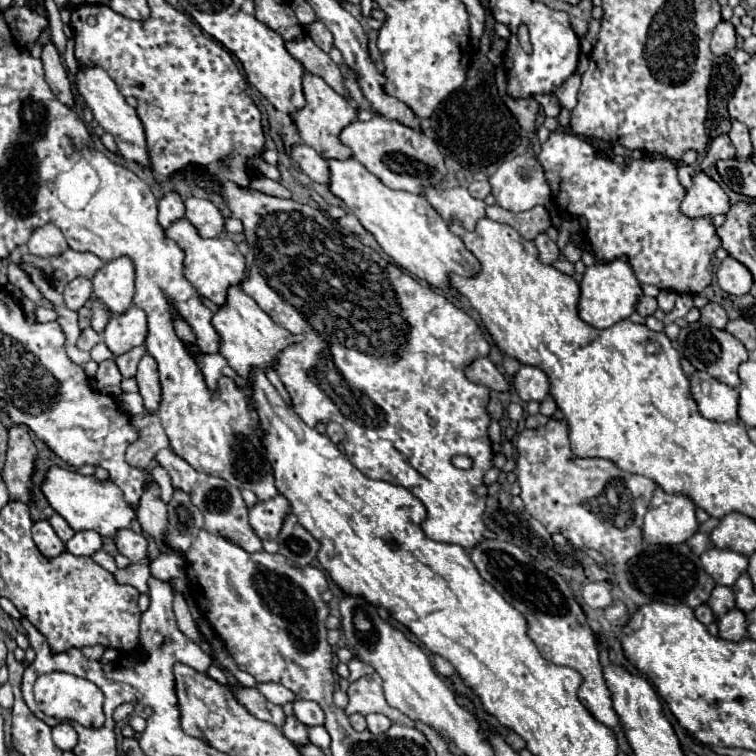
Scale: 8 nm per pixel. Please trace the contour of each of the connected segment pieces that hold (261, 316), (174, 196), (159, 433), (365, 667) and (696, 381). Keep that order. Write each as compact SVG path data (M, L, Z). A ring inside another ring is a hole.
M239 286L227 288L225 304L213 314L211 324L219 336L219 352L225 356L229 366L241 376L249 376L253 370L265 370L275 364L275 356L289 344L301 342L301 336L293 336L287 330L281 330L253 298L249 298Z
M169 192L159 200L159 224L165 228L169 226L169 222L173 222L173 218L183 218L185 216L185 206L183 200L179 198L177 192Z
M135 414L131 424L137 428L137 440L127 448L125 460L133 468L145 469L159 448L169 448L169 440L157 414Z
M351 659L351 662L347 662L347 666L349 666L349 670L351 670L349 682L355 682L357 678L361 678L361 676L365 676L365 674L371 674L371 672L373 672L373 668L371 668L369 664L361 662L361 660Z
M697 370L689 376L691 398L697 404L701 416L715 422L737 420L737 390L717 382L709 374Z

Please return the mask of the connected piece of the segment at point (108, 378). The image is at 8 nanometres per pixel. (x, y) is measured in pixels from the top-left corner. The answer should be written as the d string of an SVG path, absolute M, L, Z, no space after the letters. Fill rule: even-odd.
M113 358L99 364L95 380L97 380L99 392L109 394L109 396L115 396L115 398L121 394L121 388L119 388L119 384L121 384L121 374L119 374L117 364L115 364Z

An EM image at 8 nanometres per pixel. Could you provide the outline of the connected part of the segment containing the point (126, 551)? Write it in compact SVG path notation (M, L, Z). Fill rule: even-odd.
M119 528L115 532L113 542L117 546L117 552L123 554L123 556L127 556L131 562L149 564L149 558L147 558L147 542L145 542L143 536L135 534L129 528Z

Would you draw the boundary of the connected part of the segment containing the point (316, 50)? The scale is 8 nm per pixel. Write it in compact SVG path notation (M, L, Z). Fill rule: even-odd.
M301 34L293 40L287 40L285 48L293 58L297 58L303 64L303 68L307 72L311 72L315 76L321 76L337 94L347 96L339 66L307 34Z

